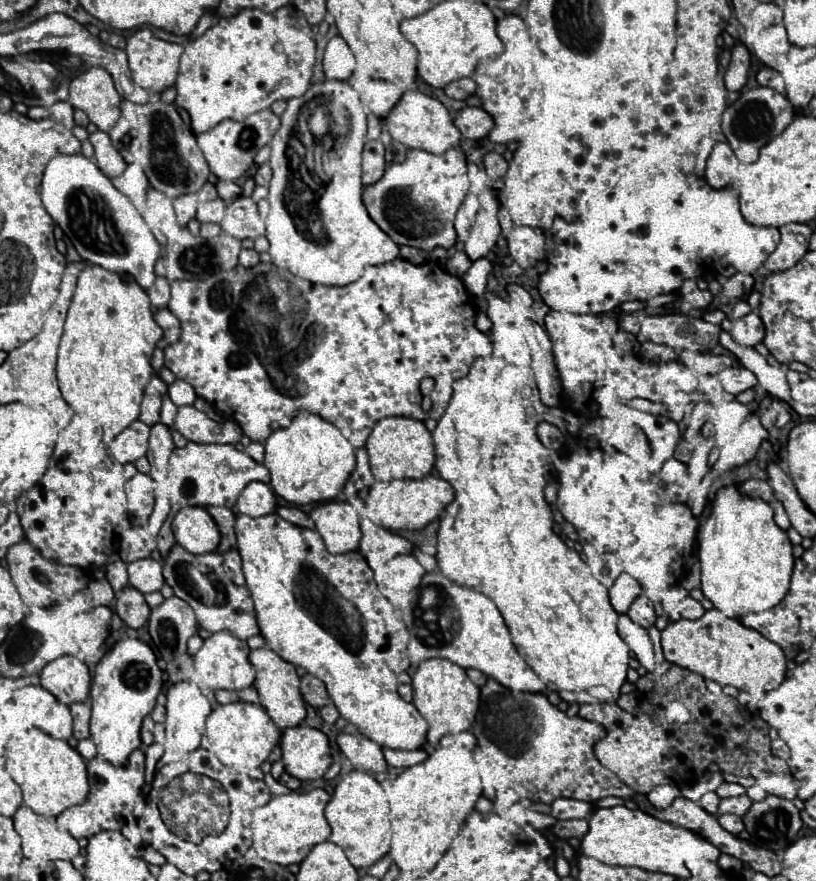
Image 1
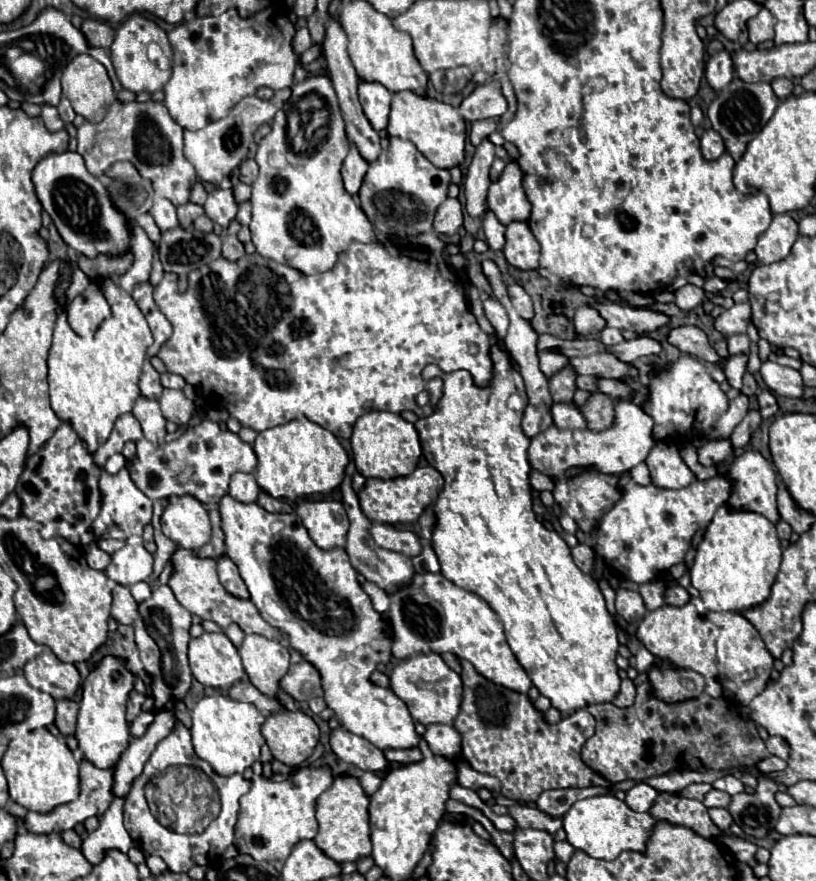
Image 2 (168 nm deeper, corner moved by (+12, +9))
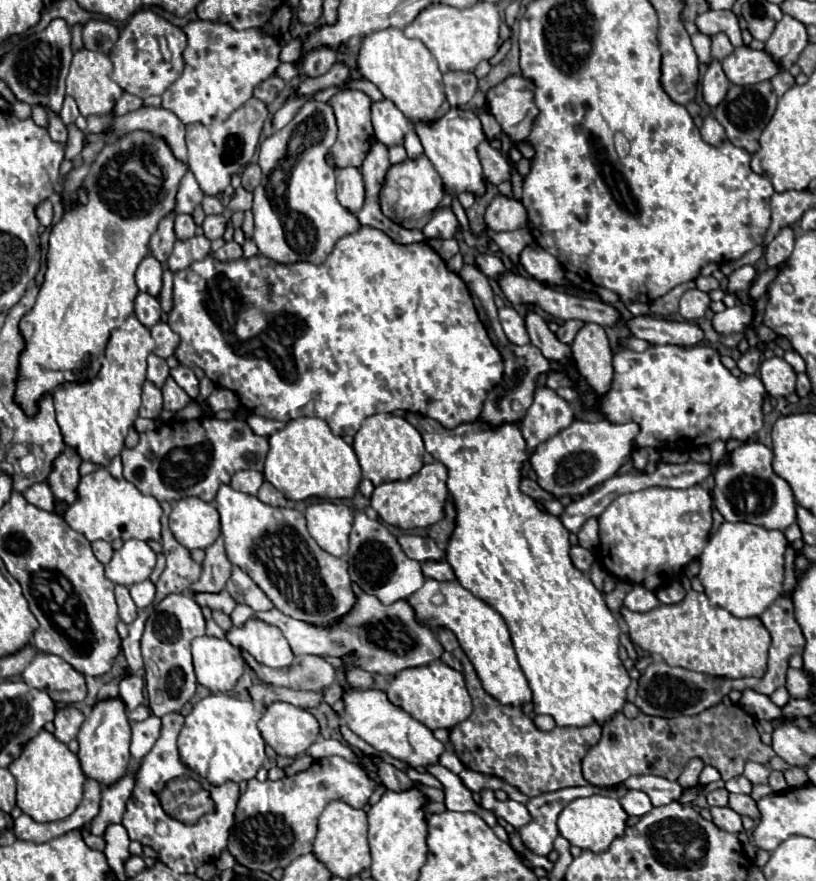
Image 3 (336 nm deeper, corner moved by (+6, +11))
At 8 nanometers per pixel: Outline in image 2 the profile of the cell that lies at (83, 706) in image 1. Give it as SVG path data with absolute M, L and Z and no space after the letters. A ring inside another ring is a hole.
M60 699L56 703L56 727L62 735L72 735L76 729L78 703L72 699Z

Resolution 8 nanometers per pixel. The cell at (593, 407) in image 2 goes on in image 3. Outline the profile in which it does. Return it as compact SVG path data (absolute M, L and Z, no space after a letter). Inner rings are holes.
M584 323L572 343L572 355L580 375L596 393L606 393L612 383L612 349L606 333L596 323Z

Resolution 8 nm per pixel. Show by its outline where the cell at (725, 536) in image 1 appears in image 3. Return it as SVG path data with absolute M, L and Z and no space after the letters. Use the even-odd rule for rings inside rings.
M722 523L700 555L698 579L702 581L710 603L730 611L734 617L758 617L782 593L786 547L788 541L782 531L766 531L752 523Z

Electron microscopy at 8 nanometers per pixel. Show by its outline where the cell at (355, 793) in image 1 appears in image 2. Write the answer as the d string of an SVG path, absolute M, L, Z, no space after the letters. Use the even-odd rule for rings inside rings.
M338 775L330 789L326 789L316 803L316 819L320 823L320 831L314 837L316 845L334 861L358 861L370 855L370 797L364 793L360 781L350 775Z

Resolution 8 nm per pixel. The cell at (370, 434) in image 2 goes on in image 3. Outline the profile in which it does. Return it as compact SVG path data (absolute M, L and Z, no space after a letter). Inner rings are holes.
M380 413L368 417L358 433L354 435L354 453L358 457L358 463L362 467L362 475L372 481L374 487L388 483L388 481L406 481L414 473L422 469L422 455L424 455L424 443L420 433L402 417Z

